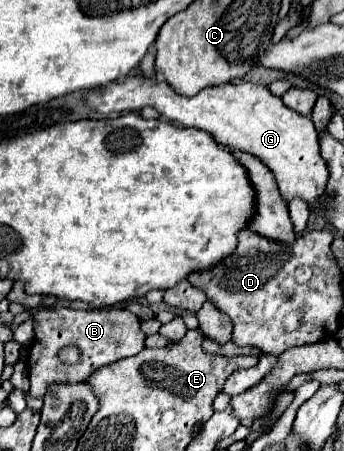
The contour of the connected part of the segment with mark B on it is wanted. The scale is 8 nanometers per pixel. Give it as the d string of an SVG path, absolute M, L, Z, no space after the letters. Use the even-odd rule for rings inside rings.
M40 309L34 315L34 341L28 351L30 371L30 397L40 399L54 383L80 383L86 381L96 369L112 365L124 357L132 357L144 349L146 335L140 331L140 321L128 309ZM66 345L76 345L84 359L78 365L58 363L58 351Z

